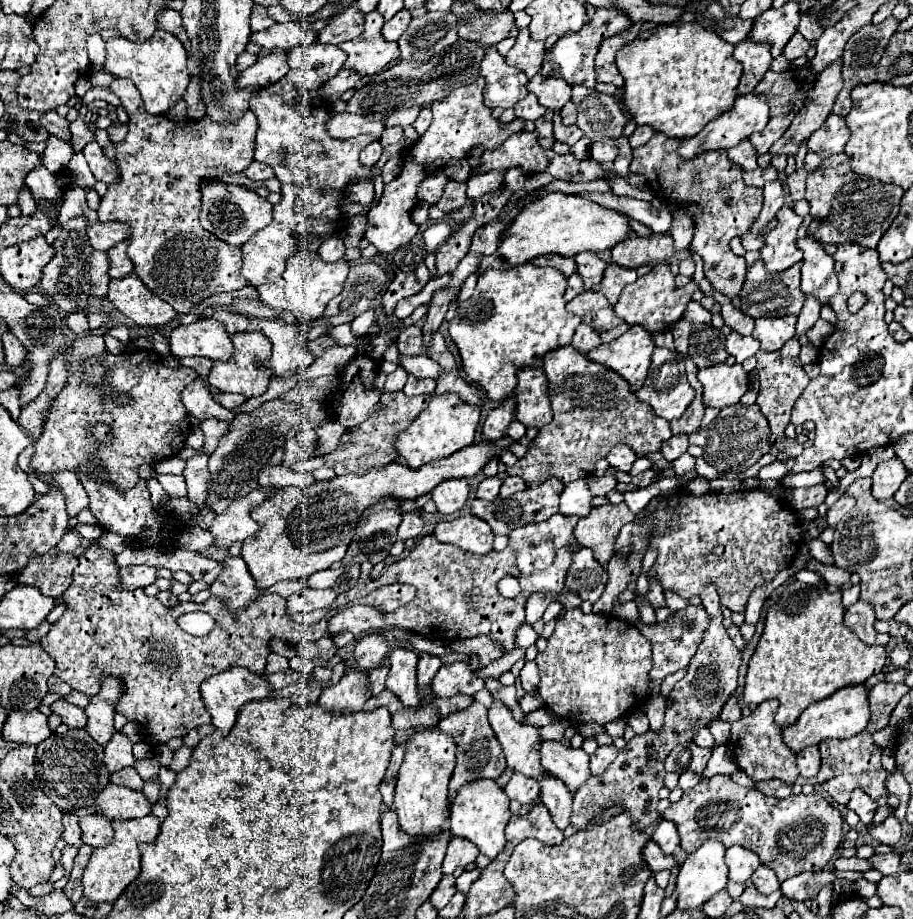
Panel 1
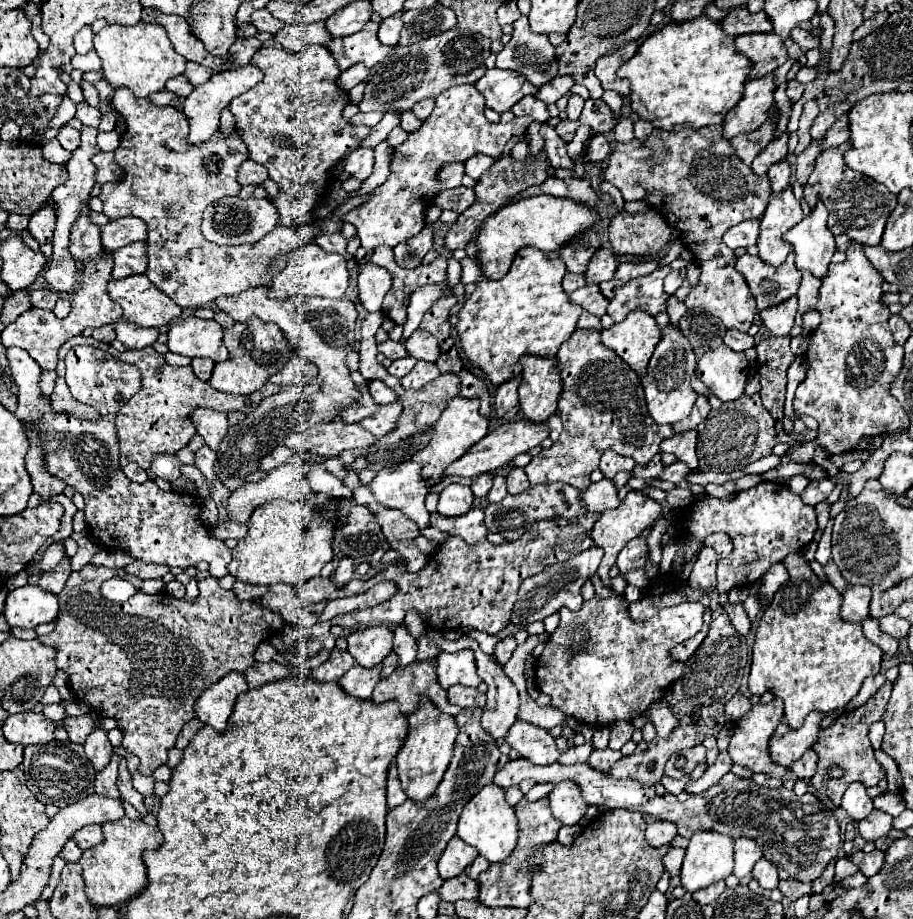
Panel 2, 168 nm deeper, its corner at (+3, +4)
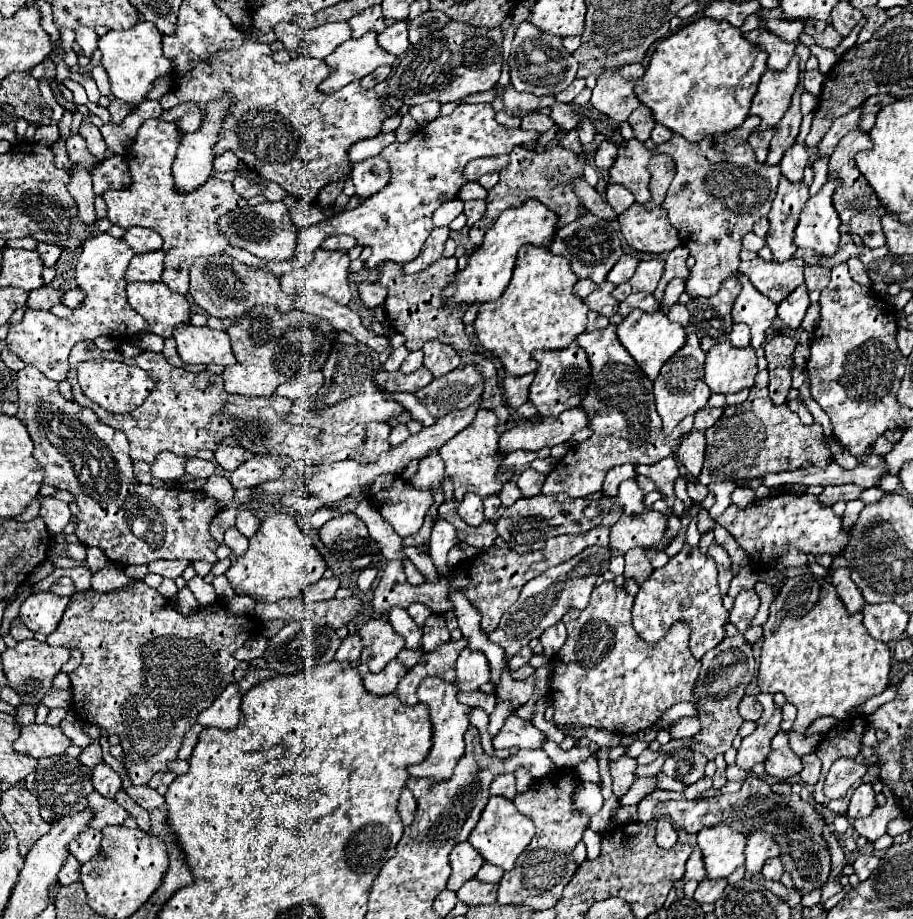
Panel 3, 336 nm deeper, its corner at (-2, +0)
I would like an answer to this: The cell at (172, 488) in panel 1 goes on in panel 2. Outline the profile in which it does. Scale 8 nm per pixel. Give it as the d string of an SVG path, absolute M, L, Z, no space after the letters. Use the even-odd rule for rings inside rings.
M162 453L162 455L156 455L152 459L152 473L164 481L170 481L174 483L176 479L180 479L180 461L176 455L168 455L168 453Z

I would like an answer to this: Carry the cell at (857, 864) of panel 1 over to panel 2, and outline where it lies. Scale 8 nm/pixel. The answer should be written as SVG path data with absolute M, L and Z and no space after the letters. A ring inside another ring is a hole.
M836 859L836 877L840 881L854 873L858 873L858 865L854 865L850 859Z

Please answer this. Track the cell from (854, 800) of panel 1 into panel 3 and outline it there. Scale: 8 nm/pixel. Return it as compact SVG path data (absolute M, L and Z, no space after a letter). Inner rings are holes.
M861 783L861 785L855 789L853 797L851 797L847 817L851 817L851 819L867 817L875 807L877 807L877 803L875 803L873 785L871 785L871 783Z

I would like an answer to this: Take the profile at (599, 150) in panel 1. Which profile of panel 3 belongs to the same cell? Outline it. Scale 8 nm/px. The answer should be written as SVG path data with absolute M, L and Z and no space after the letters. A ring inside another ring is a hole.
M603 141L595 153L595 165L597 169L611 169L617 159L617 145L613 141Z

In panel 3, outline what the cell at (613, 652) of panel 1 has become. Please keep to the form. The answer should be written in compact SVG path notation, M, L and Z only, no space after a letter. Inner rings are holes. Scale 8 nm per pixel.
M605 581L593 589L587 609L571 609L563 615L561 621L569 637L553 659L555 723L635 735L653 727L675 703L699 701L695 699L695 683L701 663L687 647L689 625L675 623L665 639L649 645L631 625L631 607L633 597L613 581Z

